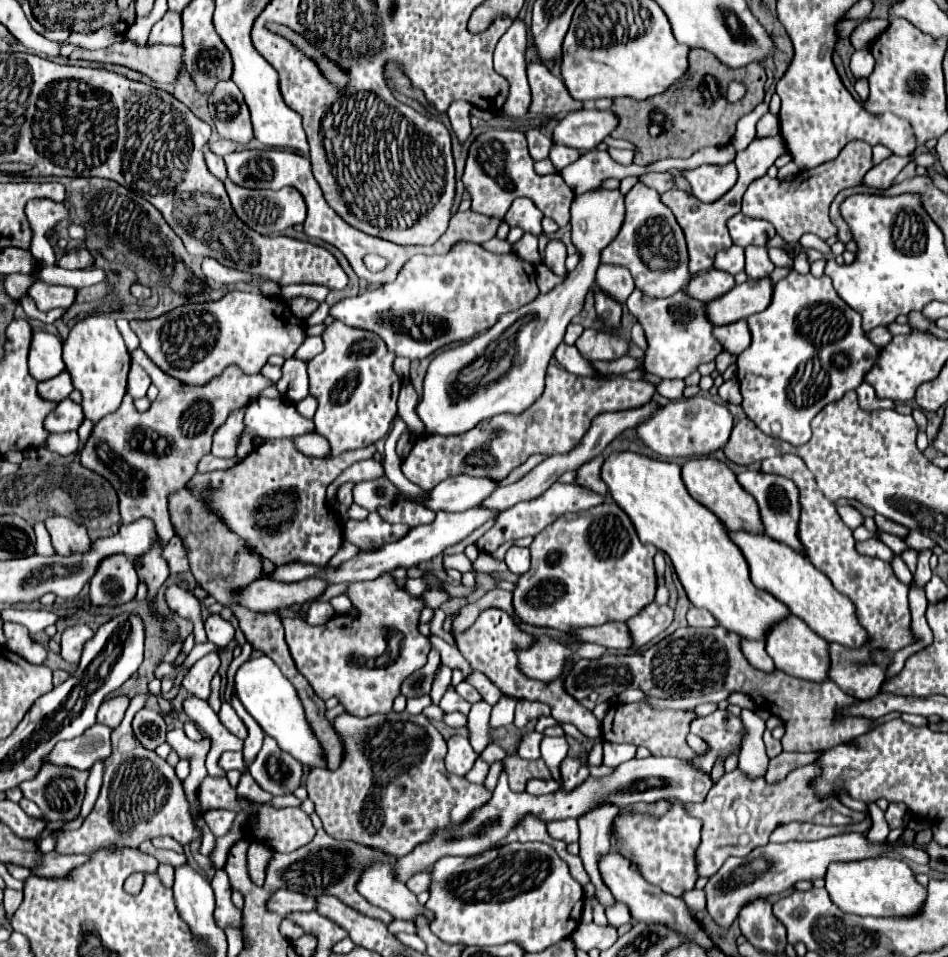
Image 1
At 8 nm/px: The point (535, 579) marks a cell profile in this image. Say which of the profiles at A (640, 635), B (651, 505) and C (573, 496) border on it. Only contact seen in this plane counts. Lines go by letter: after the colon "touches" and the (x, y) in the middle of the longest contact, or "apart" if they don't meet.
A: touches (639, 611)
B: touches (633, 524)
C: touches (568, 512)

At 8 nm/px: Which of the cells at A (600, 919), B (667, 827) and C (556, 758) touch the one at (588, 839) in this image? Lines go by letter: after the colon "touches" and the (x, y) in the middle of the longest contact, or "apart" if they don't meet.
A: touches (599, 902)
B: touches (611, 833)
C: apart

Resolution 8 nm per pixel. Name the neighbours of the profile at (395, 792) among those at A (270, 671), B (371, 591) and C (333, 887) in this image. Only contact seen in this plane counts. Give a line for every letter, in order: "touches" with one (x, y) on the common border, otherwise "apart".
A: touches (319, 768)
B: touches (369, 715)
C: touches (357, 843)

